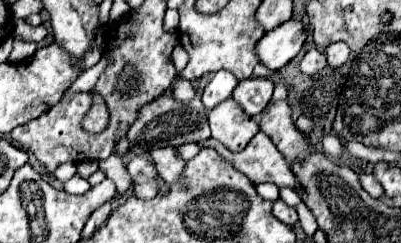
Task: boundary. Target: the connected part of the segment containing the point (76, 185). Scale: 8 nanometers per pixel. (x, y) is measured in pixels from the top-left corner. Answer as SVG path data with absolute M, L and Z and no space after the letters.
M74 175L74 177L70 177L68 181L64 181L64 191L66 193L86 193L90 189L90 185L88 185L88 181L86 179L82 179L80 175Z

